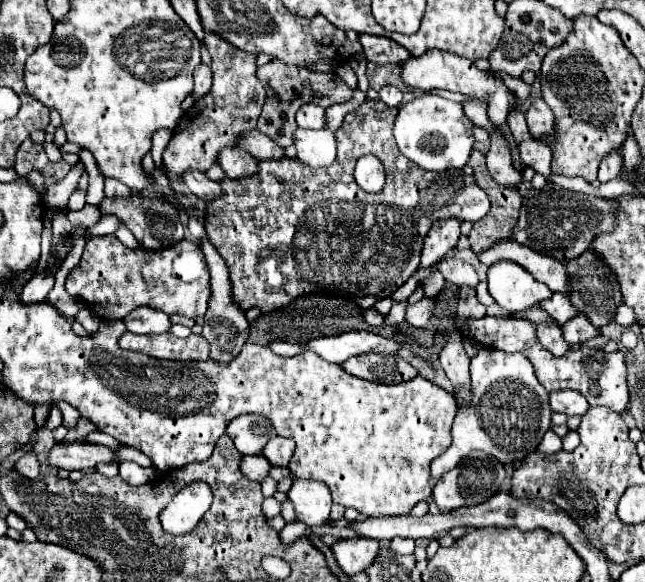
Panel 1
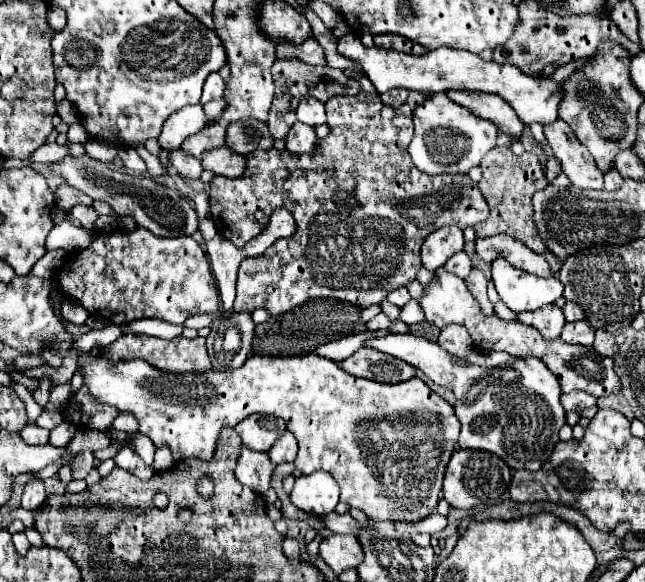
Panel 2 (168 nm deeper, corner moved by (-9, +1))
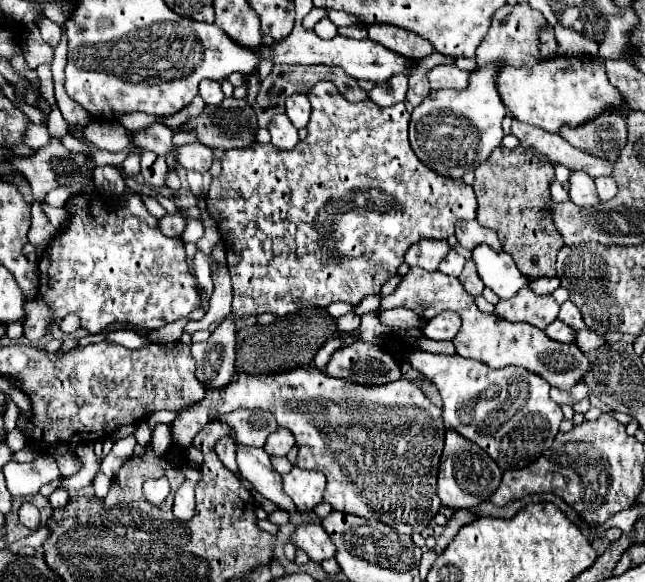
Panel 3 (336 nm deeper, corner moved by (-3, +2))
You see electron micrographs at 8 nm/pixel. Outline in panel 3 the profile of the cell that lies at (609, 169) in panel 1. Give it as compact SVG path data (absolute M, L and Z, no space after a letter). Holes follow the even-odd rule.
M597 177L595 185L597 185L597 193L601 201L607 201L617 193L617 183L613 177Z

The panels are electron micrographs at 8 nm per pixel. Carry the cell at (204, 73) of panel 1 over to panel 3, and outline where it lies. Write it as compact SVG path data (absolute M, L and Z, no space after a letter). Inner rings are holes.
M209 79L201 81L201 83L199 83L199 95L203 97L203 101L205 101L207 105L217 105L217 103L221 103L221 101L223 101L221 83L209 81Z

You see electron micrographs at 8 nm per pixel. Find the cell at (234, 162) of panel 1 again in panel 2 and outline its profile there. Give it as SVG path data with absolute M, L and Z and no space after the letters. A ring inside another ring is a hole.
M223 146L217 150L207 150L201 158L201 164L205 170L209 170L217 176L241 178L243 170L245 170L245 156L235 154L231 148Z

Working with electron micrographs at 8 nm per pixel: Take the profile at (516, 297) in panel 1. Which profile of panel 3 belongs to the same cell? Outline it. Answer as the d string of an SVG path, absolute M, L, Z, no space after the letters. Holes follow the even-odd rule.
M487 245L473 249L473 261L485 287L489 287L499 299L511 299L521 289L531 289L537 295L549 295L561 283L557 277L527 277L517 269L511 255L503 251L495 253Z

